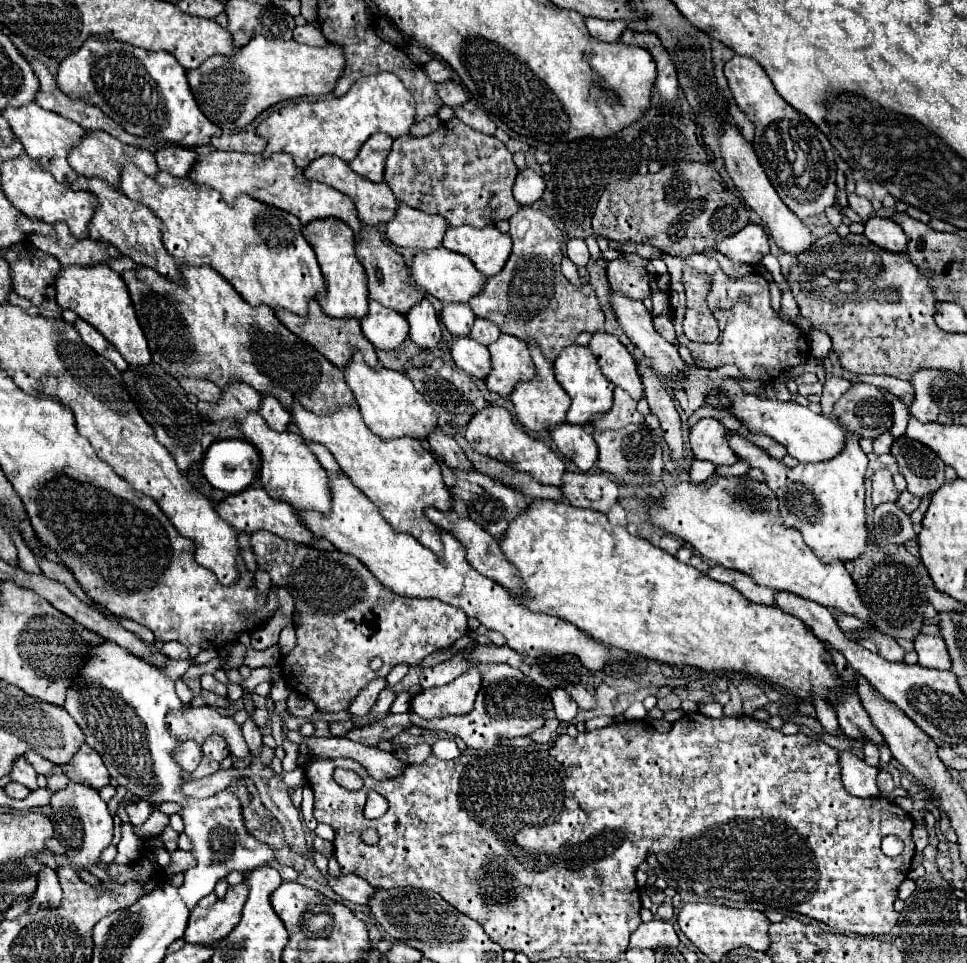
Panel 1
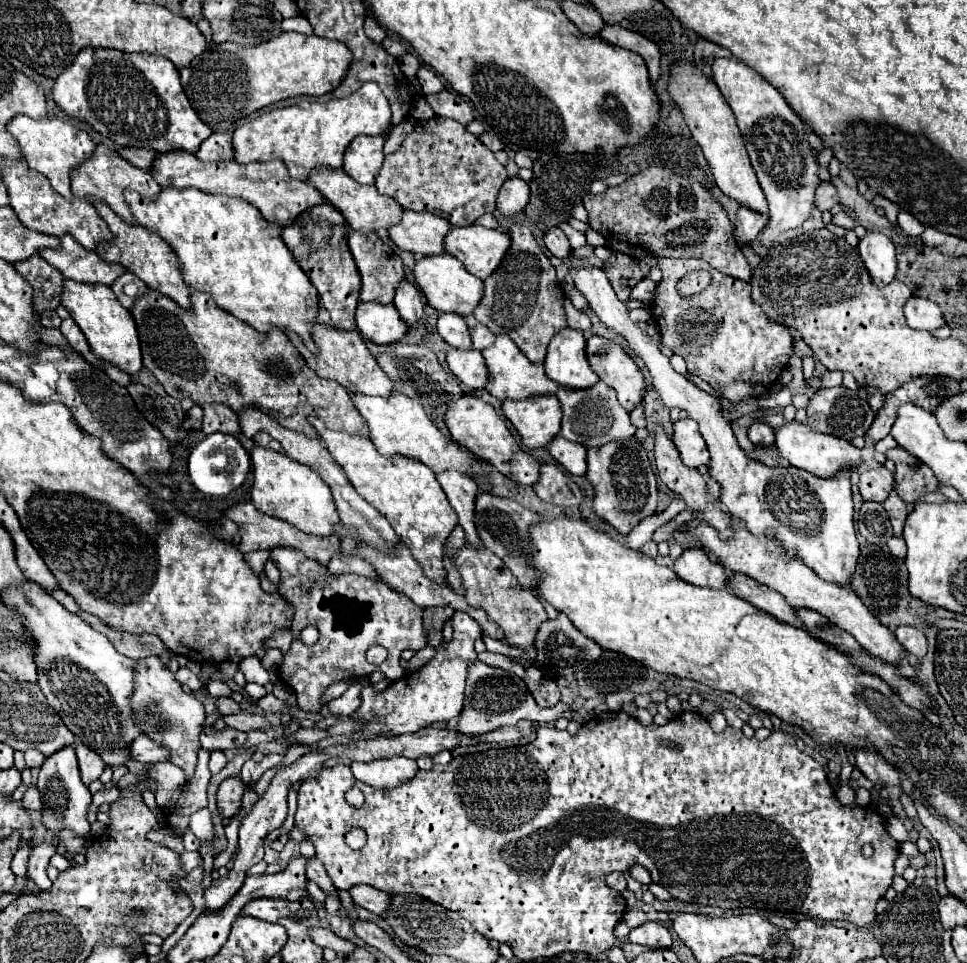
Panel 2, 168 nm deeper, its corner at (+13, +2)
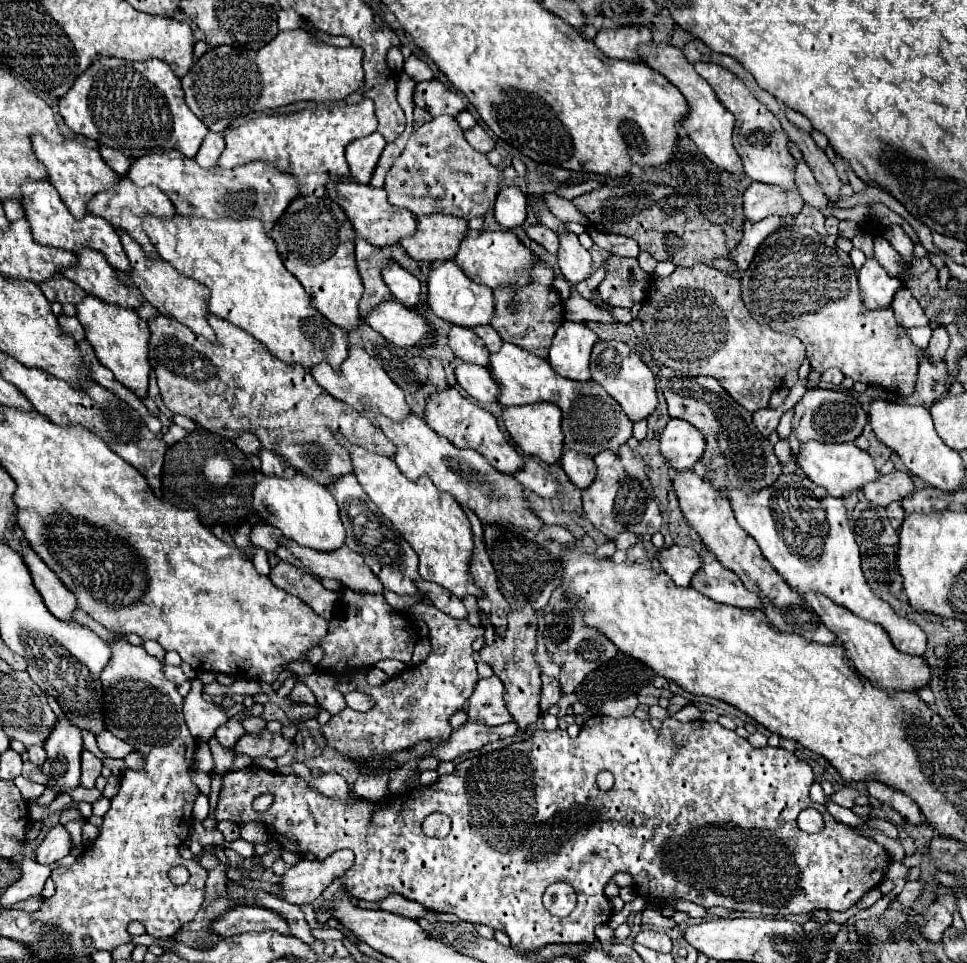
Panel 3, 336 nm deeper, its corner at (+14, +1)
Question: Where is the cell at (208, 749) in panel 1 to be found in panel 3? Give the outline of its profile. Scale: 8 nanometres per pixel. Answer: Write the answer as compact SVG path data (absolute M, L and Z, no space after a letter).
M236 715L236 717L232 717L228 723L224 723L222 727L218 727L216 739L220 741L220 745L232 749L244 733L246 733L246 731L244 731L244 727L242 727L242 723L240 723L240 717Z

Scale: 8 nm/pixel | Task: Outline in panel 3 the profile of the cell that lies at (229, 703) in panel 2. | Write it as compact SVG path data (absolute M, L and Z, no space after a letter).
M244 717L242 727L246 729L246 733L258 733L266 727L266 721L262 717Z

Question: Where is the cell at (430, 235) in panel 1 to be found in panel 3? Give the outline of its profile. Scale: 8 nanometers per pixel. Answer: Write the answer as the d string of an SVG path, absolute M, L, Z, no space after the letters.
M454 215L418 217L418 229L410 237L402 237L400 245L416 261L446 261L458 251L458 243L468 231L468 223Z

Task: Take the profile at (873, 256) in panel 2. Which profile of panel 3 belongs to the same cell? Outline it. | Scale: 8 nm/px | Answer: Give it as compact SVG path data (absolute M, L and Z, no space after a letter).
M876 257L866 259L866 263L858 271L858 281L862 301L868 309L890 305L894 293L902 287L902 281L898 277L888 275L886 269L876 261Z

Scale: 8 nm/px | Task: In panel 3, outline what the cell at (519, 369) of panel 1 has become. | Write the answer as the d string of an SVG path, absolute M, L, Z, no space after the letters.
M504 343L498 353L490 355L490 373L498 383L498 403L502 407L528 405L538 401L550 401L562 409L564 415L564 449L574 449L584 455L598 455L598 451L614 451L632 437L632 421L622 411L620 403L610 397L594 381L572 381L552 371L546 359L518 349L512 343Z

